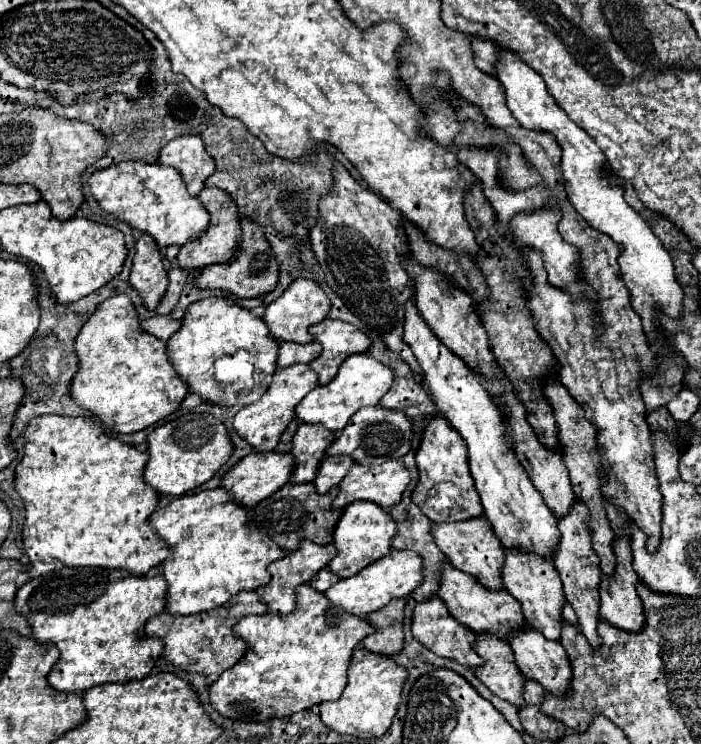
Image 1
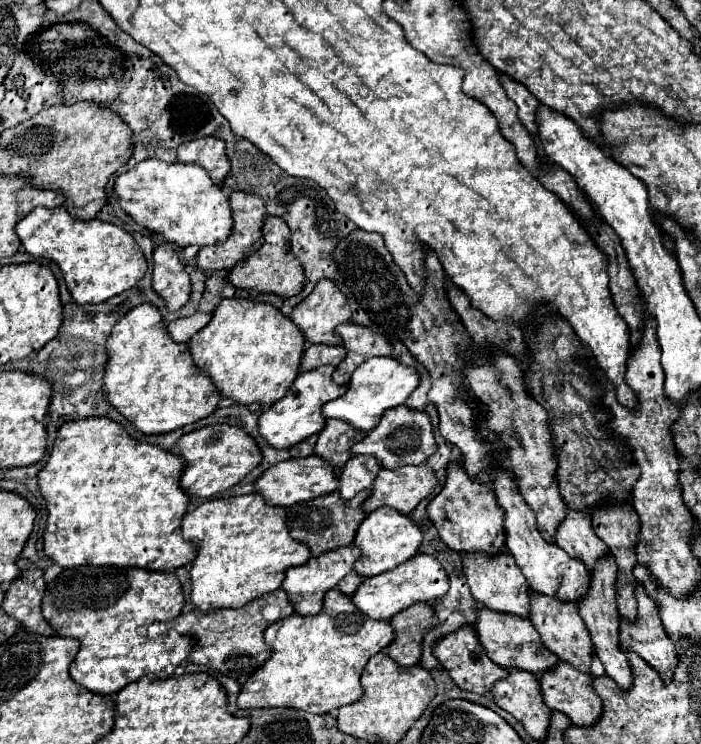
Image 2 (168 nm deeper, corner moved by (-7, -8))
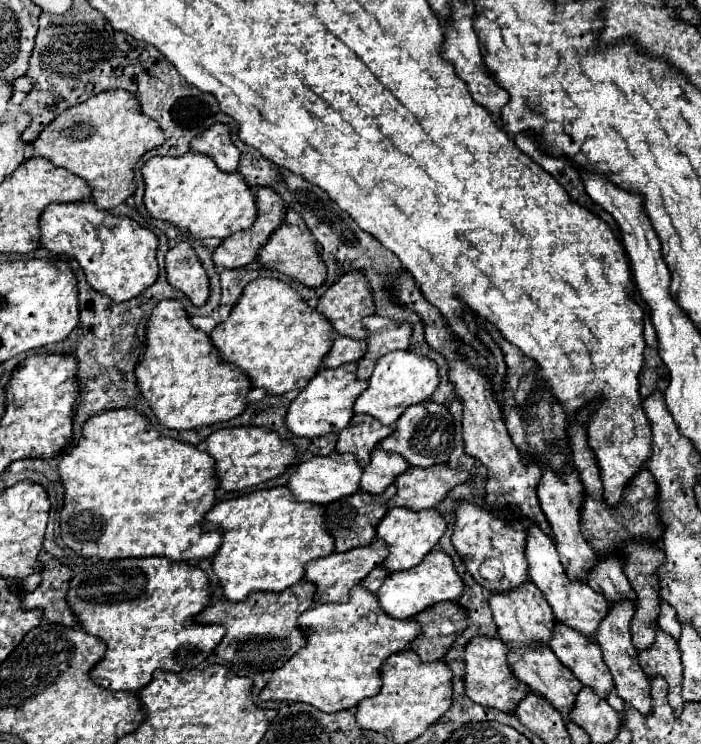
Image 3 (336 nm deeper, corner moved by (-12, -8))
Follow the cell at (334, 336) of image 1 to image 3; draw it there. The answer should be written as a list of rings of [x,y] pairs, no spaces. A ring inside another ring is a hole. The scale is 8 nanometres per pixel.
[[[376,315],[364,317],[362,325],[368,331],[368,339],[366,339],[368,351],[358,361],[356,379],[366,381],[372,375],[372,367],[374,367],[376,359],[380,359],[382,355],[386,355],[390,351],[408,349],[412,329],[408,323],[398,323],[398,321],[376,317]]]

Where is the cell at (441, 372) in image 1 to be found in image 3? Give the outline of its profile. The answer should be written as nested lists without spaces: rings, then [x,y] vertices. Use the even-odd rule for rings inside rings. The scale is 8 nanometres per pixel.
[[[534,521],[528,523],[526,533],[528,535],[526,535],[524,557],[528,561],[530,579],[542,591],[542,595],[550,603],[550,607],[552,607],[558,621],[562,621],[564,625],[572,625],[574,629],[580,629],[582,635],[592,639],[592,631],[596,631],[596,623],[600,623],[600,619],[604,617],[604,611],[608,611],[608,603],[606,603],[604,595],[596,593],[588,583],[572,581],[566,575],[566,571],[564,571],[564,567],[562,567],[562,563],[558,559],[558,553],[554,549],[554,541]]]

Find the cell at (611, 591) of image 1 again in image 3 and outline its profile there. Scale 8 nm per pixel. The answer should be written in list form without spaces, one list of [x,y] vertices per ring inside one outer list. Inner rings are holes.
[[[658,627],[654,643],[648,649],[638,651],[638,661],[648,677],[662,675],[668,681],[668,703],[672,709],[678,709],[676,715],[680,715],[684,699],[680,695],[680,653],[676,639]]]

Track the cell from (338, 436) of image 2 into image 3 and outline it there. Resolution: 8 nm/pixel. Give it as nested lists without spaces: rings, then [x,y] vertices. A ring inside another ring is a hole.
[[[354,415],[350,425],[338,435],[336,451],[356,455],[360,467],[366,467],[376,443],[388,437],[392,431],[394,427],[384,427],[382,423],[376,423],[376,419],[372,419],[370,415]]]

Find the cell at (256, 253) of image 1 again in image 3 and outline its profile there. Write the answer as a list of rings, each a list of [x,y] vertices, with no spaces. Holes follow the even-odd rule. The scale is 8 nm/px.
[[[292,209],[286,211],[282,225],[272,233],[270,241],[260,249],[258,261],[262,263],[264,269],[280,271],[282,275],[288,275],[290,279],[296,279],[306,287],[320,287],[326,279],[324,263],[316,255],[316,243],[312,243],[312,235],[310,235],[304,219]]]

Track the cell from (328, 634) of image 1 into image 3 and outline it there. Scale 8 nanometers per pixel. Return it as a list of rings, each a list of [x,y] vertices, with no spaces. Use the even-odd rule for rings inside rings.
[[[360,585],[350,591],[346,603],[310,607],[298,619],[312,621],[312,625],[302,627],[306,645],[272,673],[272,679],[278,683],[268,683],[260,691],[260,697],[264,701],[300,701],[324,713],[352,709],[362,699],[374,697],[380,691],[378,669],[382,661],[388,655],[406,649],[420,633],[420,625],[414,619],[400,621],[384,615],[384,611],[376,607],[376,595],[370,591],[366,593]]]

